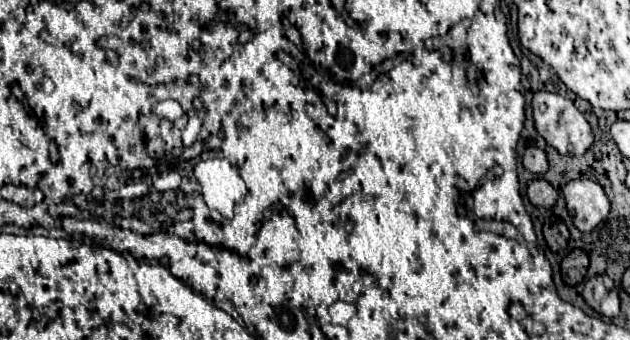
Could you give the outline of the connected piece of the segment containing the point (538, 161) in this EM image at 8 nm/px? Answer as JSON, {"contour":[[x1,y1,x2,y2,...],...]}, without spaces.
{"contour":[[527,147,525,155,523,155,523,165,525,165,527,171,537,173,537,175,543,175,543,173,549,169,547,155,545,155,545,151,539,149,539,147]]}

